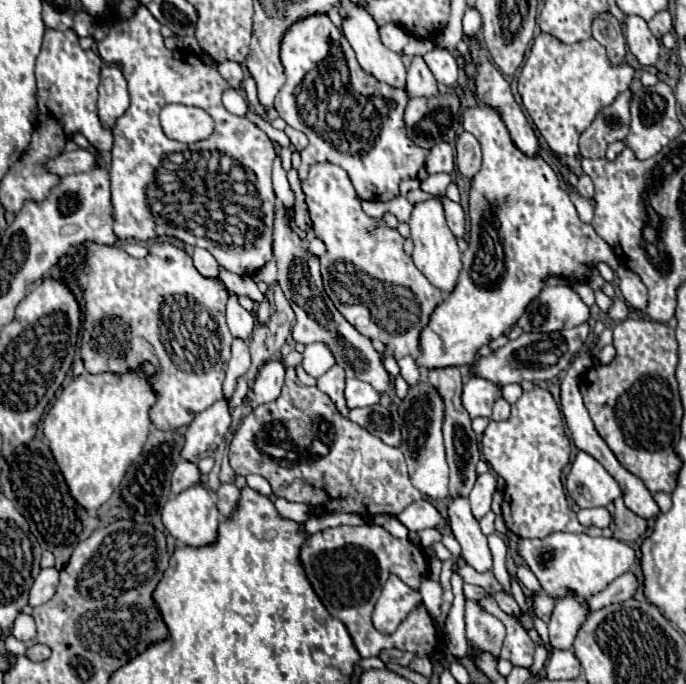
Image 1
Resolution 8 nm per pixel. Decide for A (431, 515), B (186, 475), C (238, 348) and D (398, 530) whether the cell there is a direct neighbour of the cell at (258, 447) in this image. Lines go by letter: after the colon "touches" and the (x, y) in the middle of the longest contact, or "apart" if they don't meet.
A: touches (409, 504)
B: apart
C: apart
D: touches (383, 513)

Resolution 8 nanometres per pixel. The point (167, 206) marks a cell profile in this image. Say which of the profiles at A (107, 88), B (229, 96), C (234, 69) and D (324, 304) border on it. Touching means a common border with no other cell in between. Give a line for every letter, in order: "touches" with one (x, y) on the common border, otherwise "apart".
A: touches (127, 89)
B: touches (227, 109)
C: touches (222, 77)
D: touches (272, 231)

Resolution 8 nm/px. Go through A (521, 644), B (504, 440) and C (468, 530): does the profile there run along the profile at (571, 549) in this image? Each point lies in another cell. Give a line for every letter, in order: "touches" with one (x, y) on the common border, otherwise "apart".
A: apart
B: touches (562, 531)
C: apart

